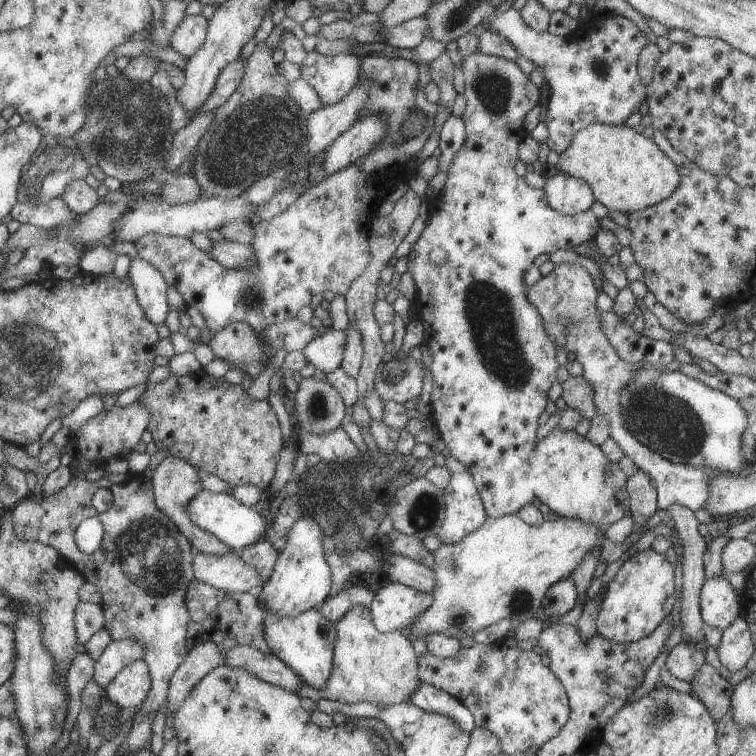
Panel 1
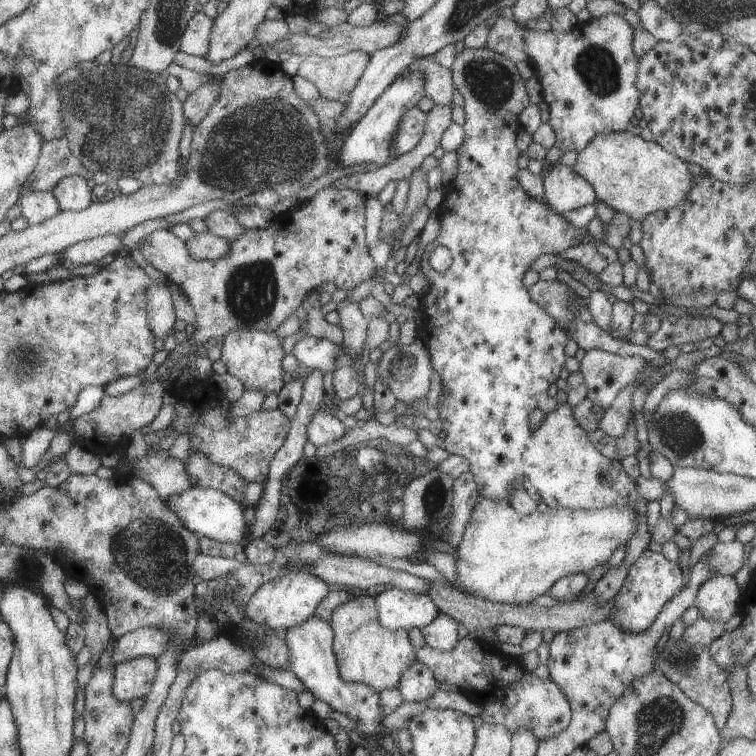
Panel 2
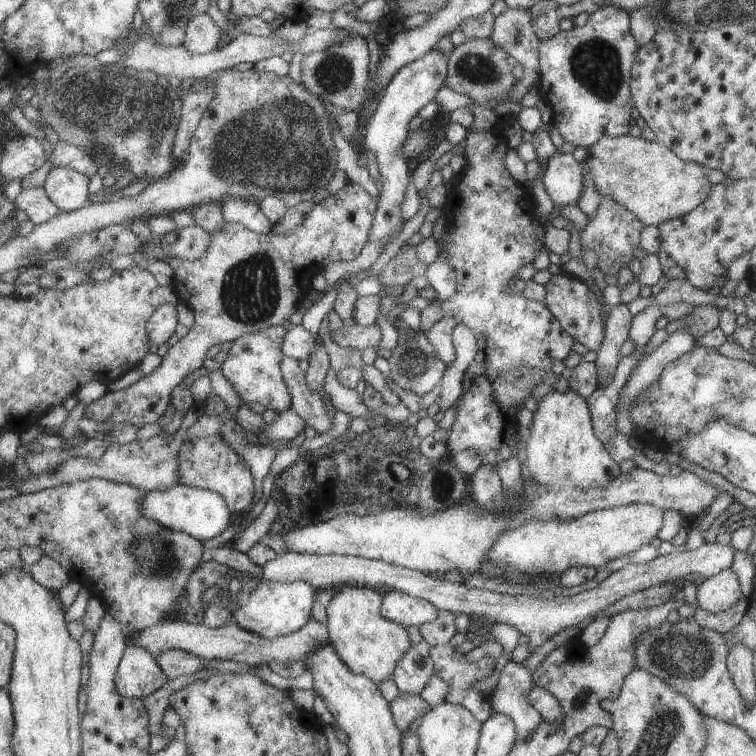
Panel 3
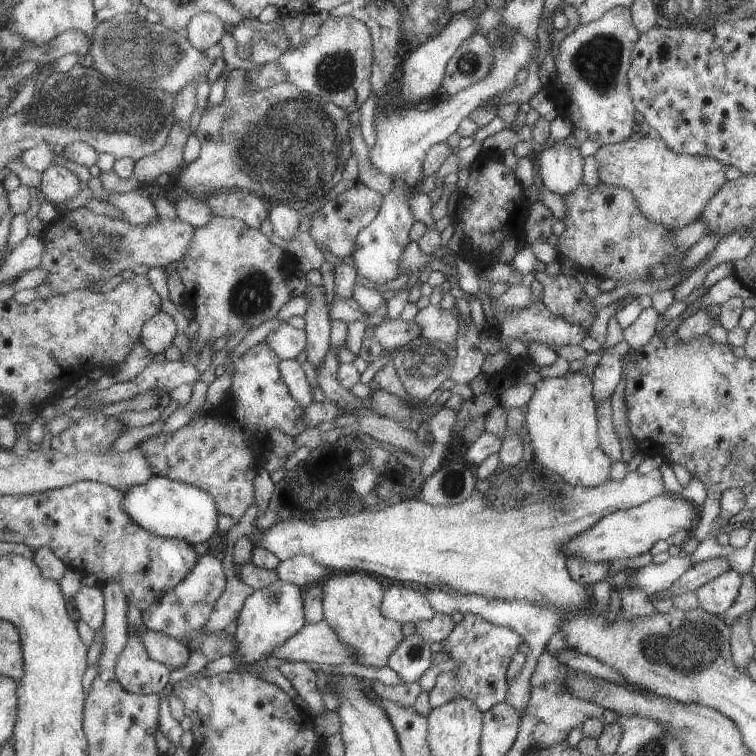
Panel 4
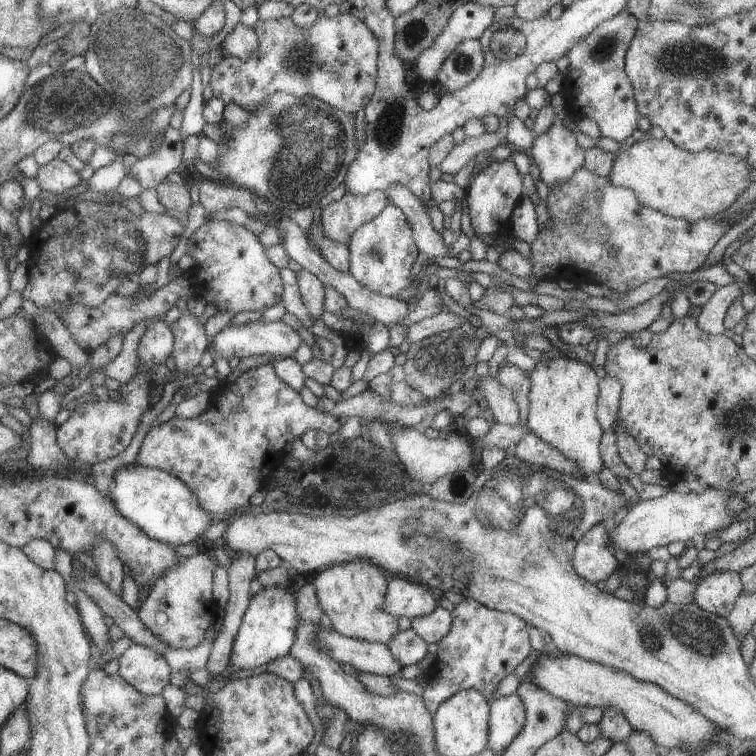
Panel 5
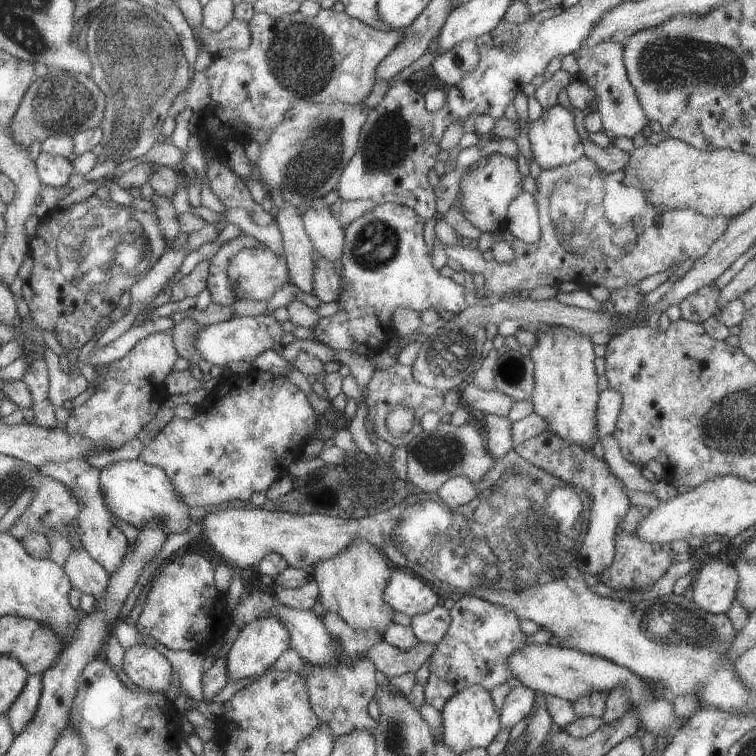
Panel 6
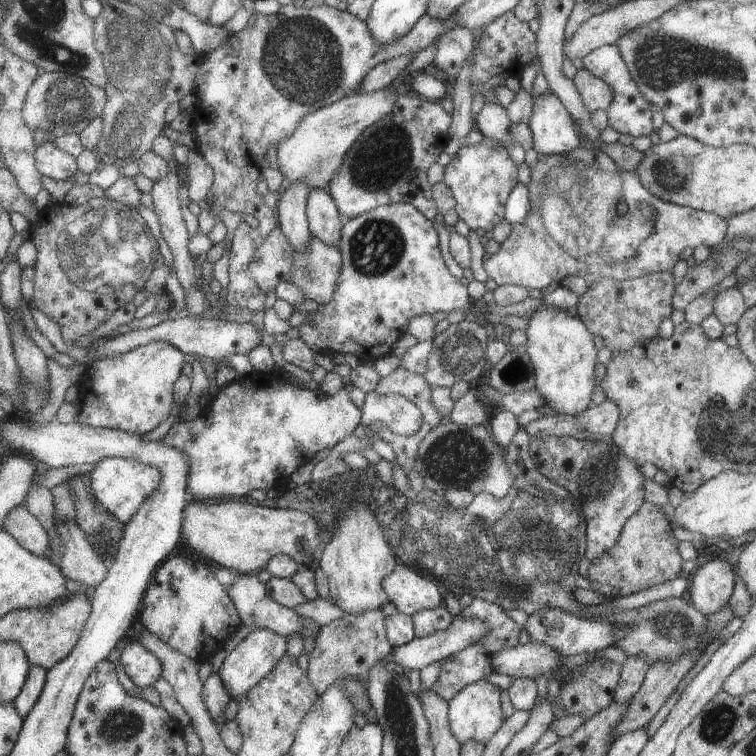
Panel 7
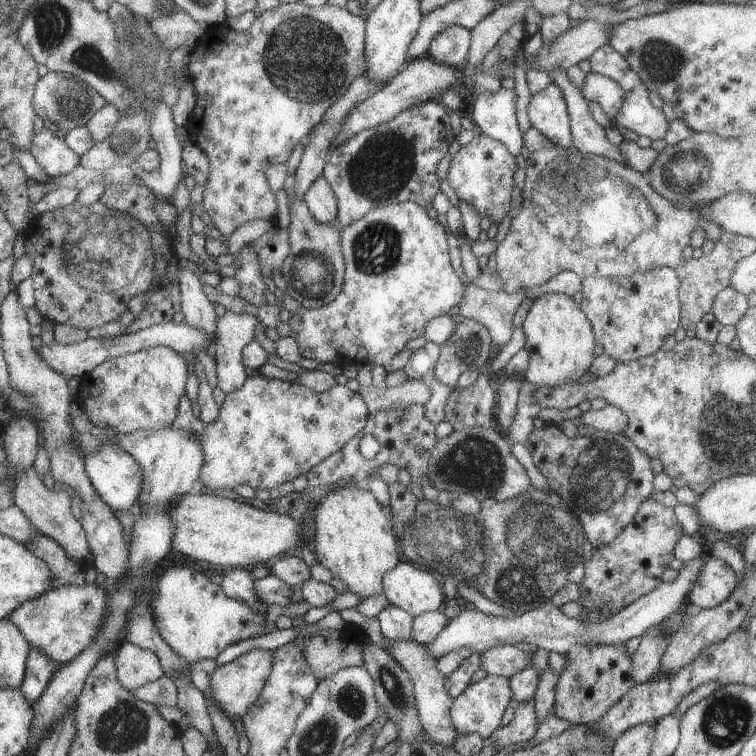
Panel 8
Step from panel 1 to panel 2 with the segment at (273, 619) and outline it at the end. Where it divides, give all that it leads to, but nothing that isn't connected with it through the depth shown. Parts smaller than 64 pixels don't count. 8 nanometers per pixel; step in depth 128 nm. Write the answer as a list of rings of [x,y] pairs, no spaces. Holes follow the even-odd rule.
[[[311,616],[299,626],[288,628],[281,635],[288,648],[291,672],[314,698],[328,704],[333,711],[341,712],[347,718],[351,718],[355,723],[354,729],[359,735],[377,738],[380,734],[385,734],[380,725],[384,716],[379,709],[379,693],[365,683],[344,681],[340,677],[333,649],[334,631],[329,623]]]

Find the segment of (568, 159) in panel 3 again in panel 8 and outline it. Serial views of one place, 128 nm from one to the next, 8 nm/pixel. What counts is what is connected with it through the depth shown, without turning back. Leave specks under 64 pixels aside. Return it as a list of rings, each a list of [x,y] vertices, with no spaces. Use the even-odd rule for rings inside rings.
[[[550,81],[545,88],[530,94],[526,113],[531,127],[546,136],[555,147],[571,147],[569,136],[570,116],[567,116],[565,96],[562,90]]]

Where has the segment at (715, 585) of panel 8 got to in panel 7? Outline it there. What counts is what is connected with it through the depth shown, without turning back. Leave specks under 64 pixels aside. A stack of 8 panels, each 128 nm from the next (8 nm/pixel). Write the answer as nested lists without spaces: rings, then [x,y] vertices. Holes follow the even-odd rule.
[[[719,559],[709,560],[692,574],[689,598],[700,613],[710,615],[728,604],[734,592],[735,570]]]

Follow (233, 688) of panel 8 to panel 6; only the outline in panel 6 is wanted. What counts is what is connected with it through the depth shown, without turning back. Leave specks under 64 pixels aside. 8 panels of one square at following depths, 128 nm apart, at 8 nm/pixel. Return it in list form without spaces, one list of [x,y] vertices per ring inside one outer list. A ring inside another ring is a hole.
[[[274,615],[253,619],[243,625],[225,656],[226,679],[239,680],[249,675],[257,675],[269,670],[279,655],[289,647],[290,633]]]

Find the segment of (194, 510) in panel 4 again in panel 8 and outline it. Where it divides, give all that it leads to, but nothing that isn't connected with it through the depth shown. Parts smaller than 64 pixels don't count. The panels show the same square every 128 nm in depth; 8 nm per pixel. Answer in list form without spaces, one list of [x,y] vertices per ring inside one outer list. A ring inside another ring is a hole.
[[[105,443],[98,446],[96,451],[87,453],[83,464],[91,486],[113,512],[133,510],[137,496],[141,494],[142,484],[142,469],[135,462],[134,457],[117,445]]]

